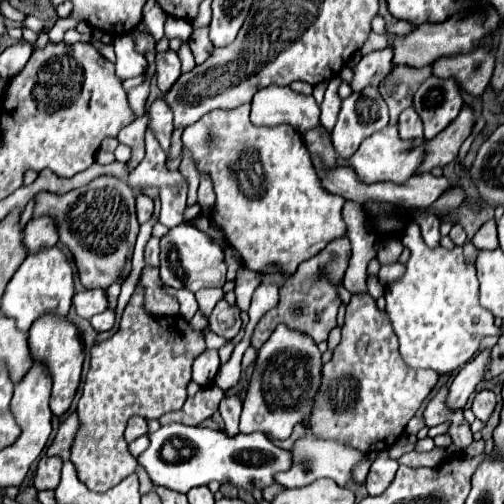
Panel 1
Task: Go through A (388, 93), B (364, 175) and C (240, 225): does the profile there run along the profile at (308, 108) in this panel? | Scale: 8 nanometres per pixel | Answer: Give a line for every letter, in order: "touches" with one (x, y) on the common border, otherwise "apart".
A: apart
B: apart
C: touches (272, 126)

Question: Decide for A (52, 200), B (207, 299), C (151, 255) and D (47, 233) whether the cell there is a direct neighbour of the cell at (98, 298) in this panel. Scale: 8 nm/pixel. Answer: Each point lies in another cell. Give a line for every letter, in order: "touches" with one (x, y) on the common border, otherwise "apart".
A: touches (96, 288)
B: apart
C: apart
D: apart

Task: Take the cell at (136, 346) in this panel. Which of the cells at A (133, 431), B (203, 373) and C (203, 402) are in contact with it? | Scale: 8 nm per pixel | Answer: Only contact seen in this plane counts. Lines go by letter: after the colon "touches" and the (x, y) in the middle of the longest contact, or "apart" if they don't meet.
A: touches (126, 426)
B: touches (193, 362)
C: touches (174, 410)

